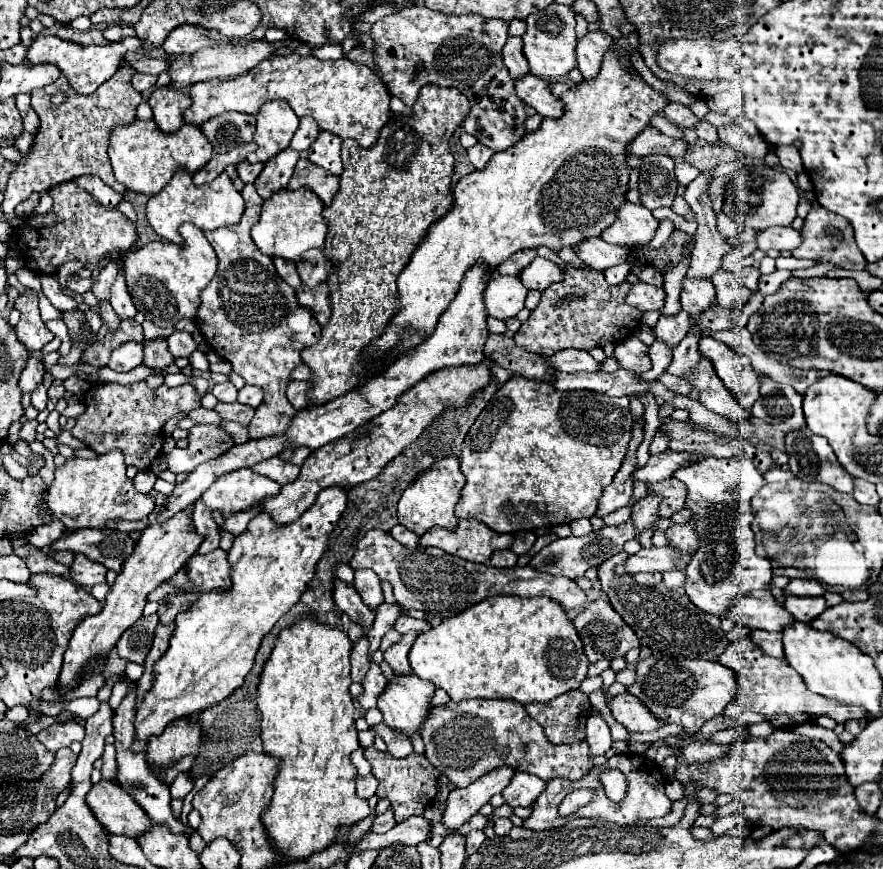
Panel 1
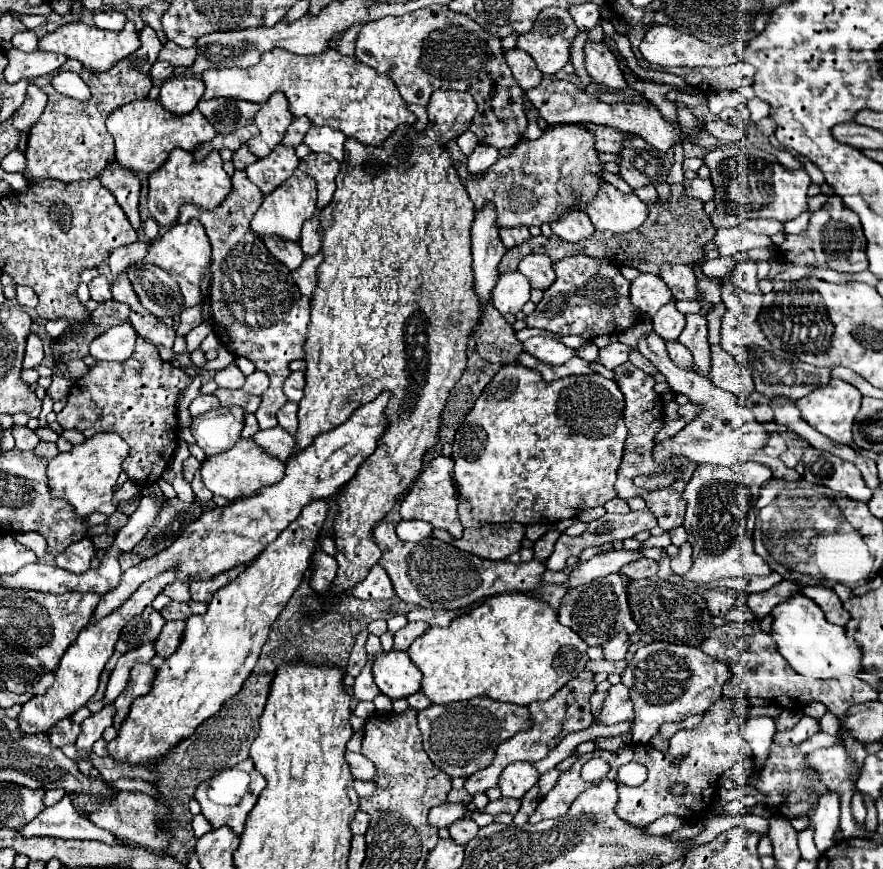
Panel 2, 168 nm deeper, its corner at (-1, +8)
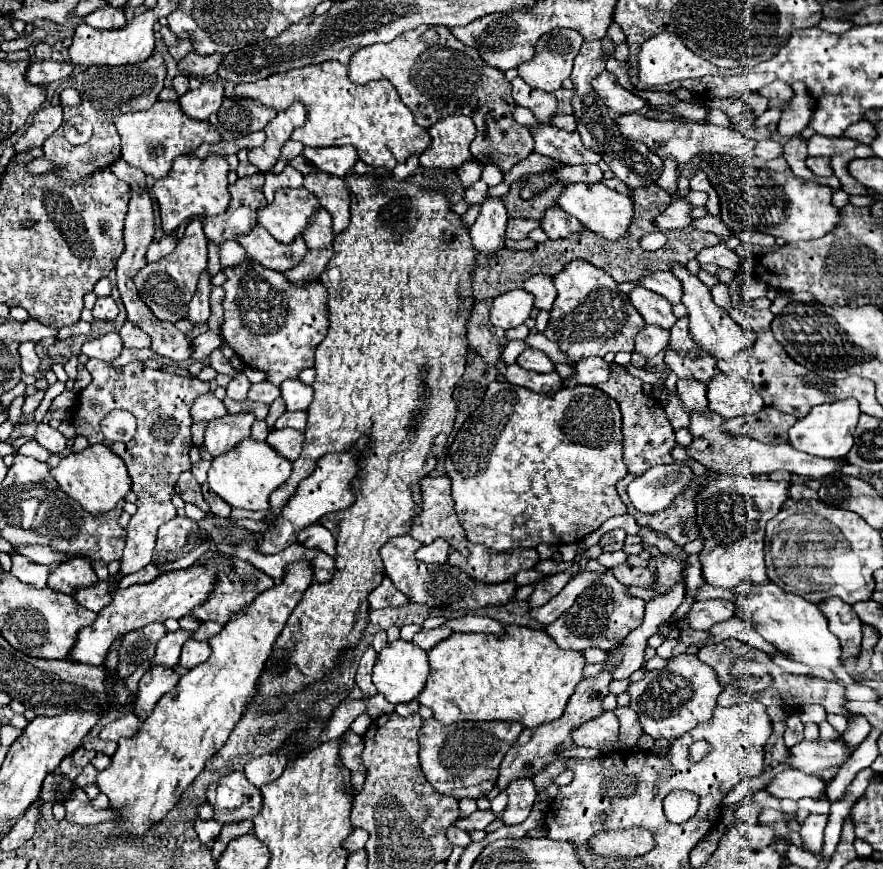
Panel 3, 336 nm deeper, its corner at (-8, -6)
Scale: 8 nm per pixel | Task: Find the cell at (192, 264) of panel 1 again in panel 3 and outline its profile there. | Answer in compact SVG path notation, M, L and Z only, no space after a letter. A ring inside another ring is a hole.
M195 218L187 224L187 230L183 238L179 240L177 248L167 254L163 260L145 264L133 278L135 288L141 296L141 300L153 310L153 314L167 322L177 322L187 316L189 300L193 298L193 292L197 288L197 276L207 266L207 238L203 234L201 222Z

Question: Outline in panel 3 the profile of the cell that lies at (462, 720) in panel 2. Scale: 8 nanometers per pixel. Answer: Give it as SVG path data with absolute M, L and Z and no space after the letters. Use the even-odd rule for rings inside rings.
M431 718L419 730L419 762L427 782L441 794L457 800L479 800L491 792L499 776L499 764L511 744L521 734L521 724L489 724L489 722L457 722L451 726Z

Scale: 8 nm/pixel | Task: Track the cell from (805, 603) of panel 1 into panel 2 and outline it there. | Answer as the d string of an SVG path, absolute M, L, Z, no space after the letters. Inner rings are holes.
M804 586L800 592L820 606L820 610L824 612L828 622L840 624L840 626L844 626L848 622L848 614L842 610L842 602L832 588L828 588L828 586Z

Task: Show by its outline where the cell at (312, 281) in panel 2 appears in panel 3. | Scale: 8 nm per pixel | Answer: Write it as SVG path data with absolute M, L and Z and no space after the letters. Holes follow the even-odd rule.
M325 248L325 250L307 250L307 254L301 260L301 264L297 264L291 270L287 270L285 276L289 280L293 280L293 284L313 282L315 278L321 276L321 272L325 272L323 268L327 268L327 262L329 262L331 256L333 256L331 248Z

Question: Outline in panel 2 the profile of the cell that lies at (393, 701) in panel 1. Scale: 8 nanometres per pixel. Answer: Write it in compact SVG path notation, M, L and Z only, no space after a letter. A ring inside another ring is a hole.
M392 650L388 654L382 652L374 656L372 674L380 692L390 700L408 698L410 694L420 692L422 672L406 652Z

